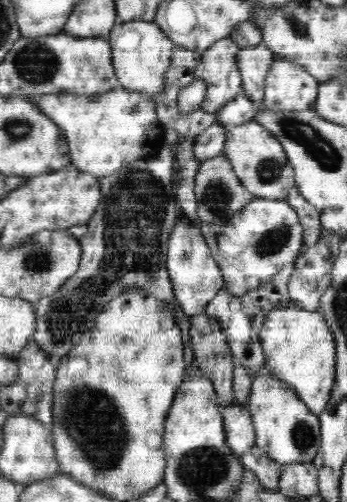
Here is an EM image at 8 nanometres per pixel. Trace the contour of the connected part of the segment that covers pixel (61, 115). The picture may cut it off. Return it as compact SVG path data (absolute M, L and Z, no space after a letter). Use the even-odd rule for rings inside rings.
M112 88L109 92L92 97L66 94L52 94L27 98L48 118L52 119L63 132L70 151L70 162L82 172L89 172L96 177L104 177L119 171L125 164L136 160L149 159L159 154L165 145L165 128L160 124L156 114L155 101L150 101L146 93L134 92L132 89Z

